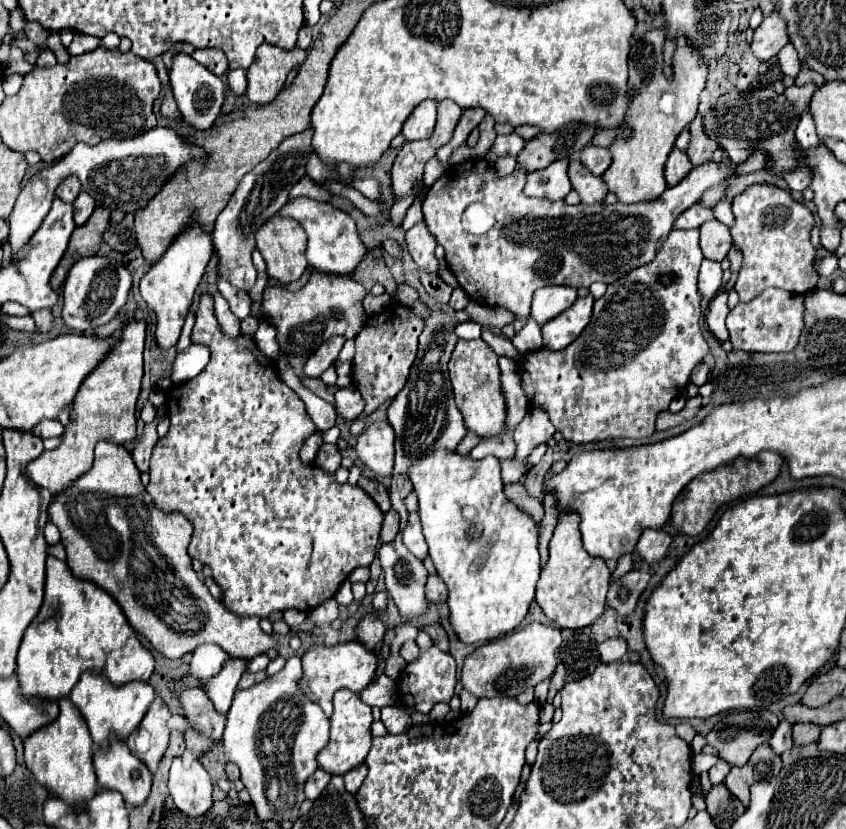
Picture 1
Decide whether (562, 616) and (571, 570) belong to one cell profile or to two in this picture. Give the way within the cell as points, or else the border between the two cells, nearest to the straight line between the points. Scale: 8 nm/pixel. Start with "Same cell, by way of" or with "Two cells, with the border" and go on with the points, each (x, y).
Same cell, by way of (565, 593)

